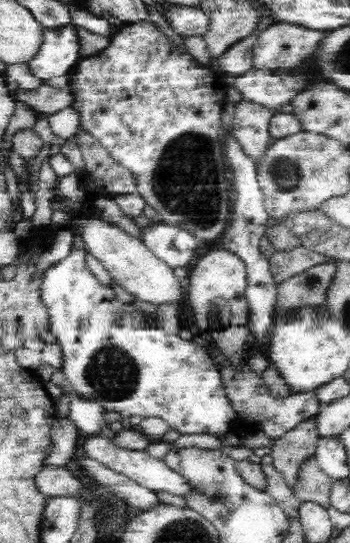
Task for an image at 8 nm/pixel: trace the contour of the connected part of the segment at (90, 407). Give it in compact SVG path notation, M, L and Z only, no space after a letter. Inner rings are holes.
M77 394L71 398L69 414L67 416L83 436L99 434L109 427L104 418L105 408L97 402L83 399Z

